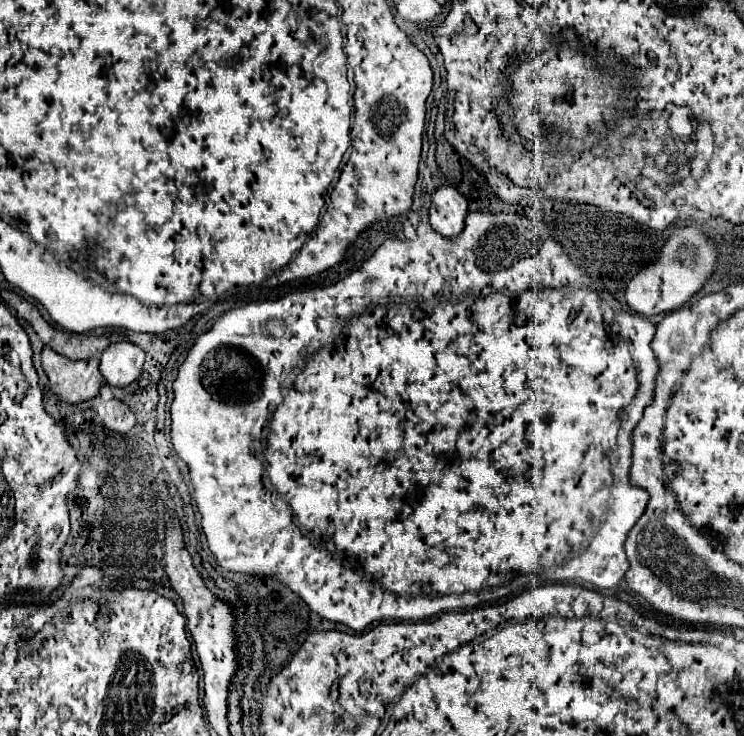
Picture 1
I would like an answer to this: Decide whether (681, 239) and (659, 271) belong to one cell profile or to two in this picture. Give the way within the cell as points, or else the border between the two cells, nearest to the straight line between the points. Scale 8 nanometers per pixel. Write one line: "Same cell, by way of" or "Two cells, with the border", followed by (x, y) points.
Same cell, by way of (670, 254)

